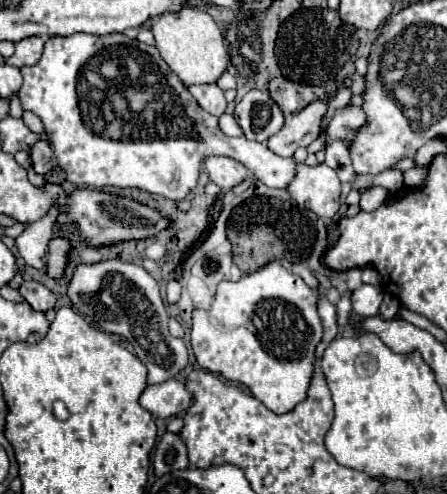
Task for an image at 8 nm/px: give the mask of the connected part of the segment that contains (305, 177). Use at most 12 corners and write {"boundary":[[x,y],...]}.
{"boundary":[[298,163],[288,193],[322,219],[340,209],[340,179]]}

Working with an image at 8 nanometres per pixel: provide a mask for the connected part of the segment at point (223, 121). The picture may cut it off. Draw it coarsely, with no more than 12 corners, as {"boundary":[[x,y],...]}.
{"boundary":[[228,113],[218,117],[220,131],[240,137],[242,131]]}

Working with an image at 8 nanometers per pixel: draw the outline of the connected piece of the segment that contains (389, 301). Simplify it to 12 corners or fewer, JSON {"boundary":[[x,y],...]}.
{"boundary":[[384,295],[380,315],[392,319],[400,311],[398,299]]}

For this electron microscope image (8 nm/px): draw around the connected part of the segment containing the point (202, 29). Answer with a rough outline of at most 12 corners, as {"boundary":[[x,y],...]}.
{"boundary":[[206,11],[152,21],[156,49],[186,87],[216,83],[230,55]]}

